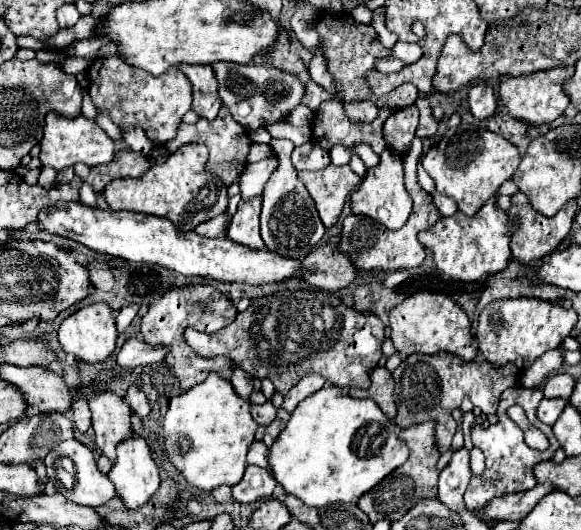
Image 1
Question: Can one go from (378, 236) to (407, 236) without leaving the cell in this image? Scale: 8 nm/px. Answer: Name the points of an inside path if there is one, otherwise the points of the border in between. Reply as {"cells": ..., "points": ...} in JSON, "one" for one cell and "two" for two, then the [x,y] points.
{"cells":"one","points":[[394,252]]}

